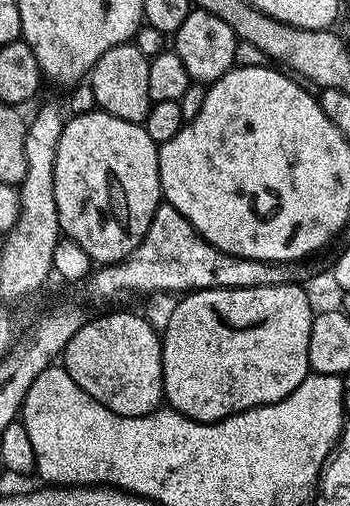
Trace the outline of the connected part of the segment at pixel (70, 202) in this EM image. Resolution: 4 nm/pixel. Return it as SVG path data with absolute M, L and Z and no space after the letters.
M94 110L83 114L82 116L70 115L65 122L65 129L59 138L59 146L57 147L57 157L53 165L55 166L55 205L58 207L58 222L60 231L66 237L75 242L79 242L79 246L83 246L83 250L87 250L87 254L98 265L112 266L118 262L124 261L126 256L130 256L134 250L143 242L143 238L147 234L147 230L153 221L153 215L158 206L163 202L161 195L161 179L159 178L159 162L157 161L158 144L150 138L144 126L132 124L131 122L123 122L123 118L115 118L111 114Z

